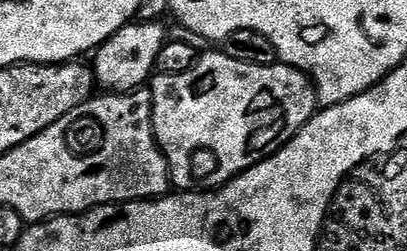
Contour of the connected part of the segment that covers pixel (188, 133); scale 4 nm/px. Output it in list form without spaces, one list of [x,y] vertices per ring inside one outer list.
[[[222,52],[208,53],[201,53],[186,72],[178,76],[156,74],[150,82],[154,136],[168,162],[172,186],[184,192],[212,192],[227,186],[233,178],[278,153],[318,113],[315,85],[301,70],[283,64],[242,64]]]

